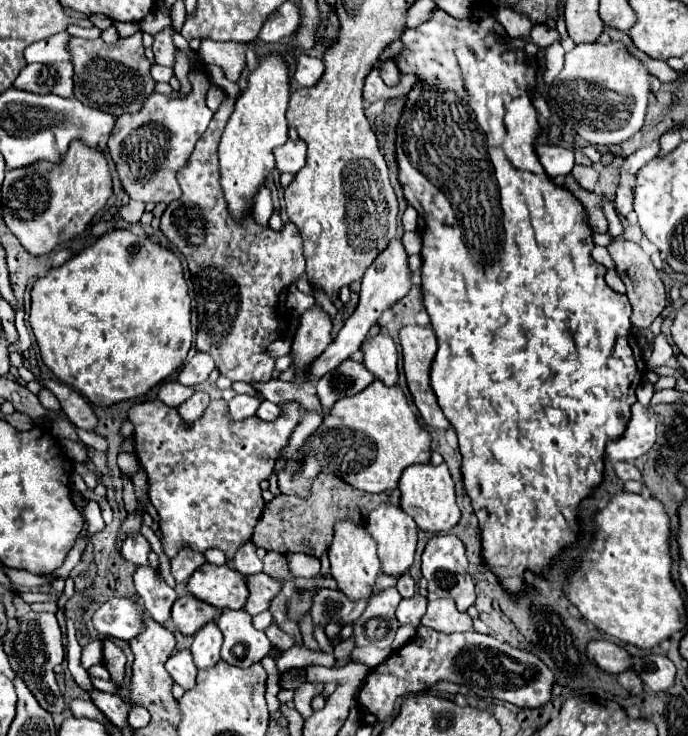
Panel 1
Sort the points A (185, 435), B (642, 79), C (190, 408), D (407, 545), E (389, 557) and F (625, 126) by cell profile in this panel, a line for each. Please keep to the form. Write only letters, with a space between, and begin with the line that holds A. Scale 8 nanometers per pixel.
A
B F
C
D E

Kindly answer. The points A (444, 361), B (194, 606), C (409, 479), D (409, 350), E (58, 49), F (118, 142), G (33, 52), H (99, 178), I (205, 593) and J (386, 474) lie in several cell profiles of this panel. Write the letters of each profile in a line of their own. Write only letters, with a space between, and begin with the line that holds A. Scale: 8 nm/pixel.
A
B
C
D
E G
F
H
I
J

